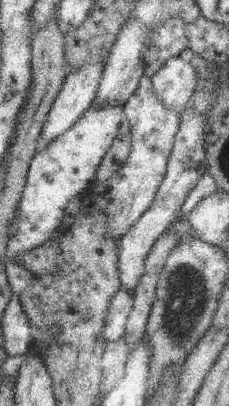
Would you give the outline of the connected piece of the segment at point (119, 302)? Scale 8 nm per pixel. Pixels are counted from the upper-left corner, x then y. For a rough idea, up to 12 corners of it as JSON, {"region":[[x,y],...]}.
{"region":[[125,289],[112,295],[103,339],[117,342],[126,333],[134,304]]}

